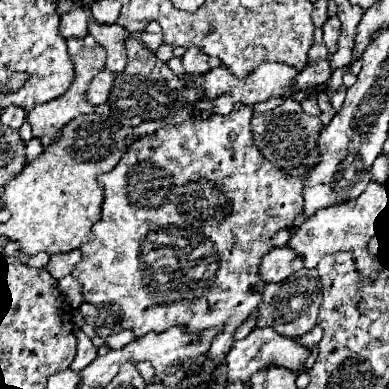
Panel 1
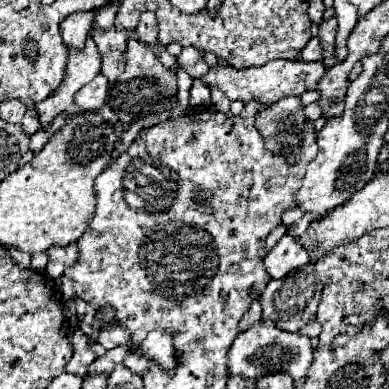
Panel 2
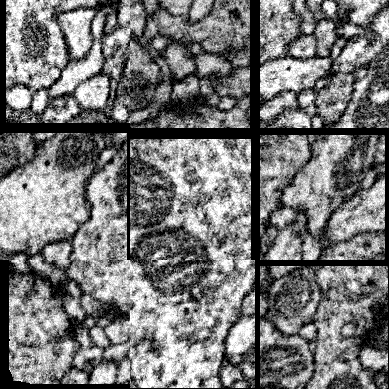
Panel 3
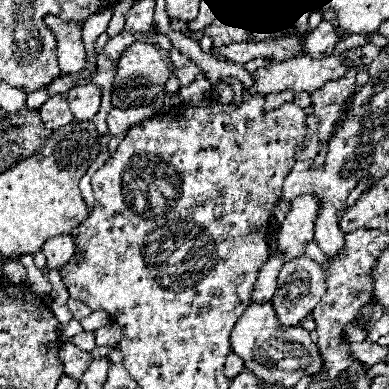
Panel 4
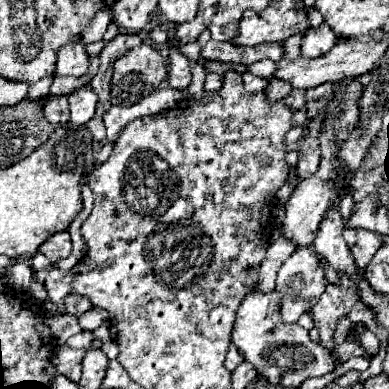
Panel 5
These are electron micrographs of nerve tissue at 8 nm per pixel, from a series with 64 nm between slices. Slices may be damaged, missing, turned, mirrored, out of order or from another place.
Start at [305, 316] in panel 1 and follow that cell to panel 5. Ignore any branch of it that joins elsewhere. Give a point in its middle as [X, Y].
[302, 281]

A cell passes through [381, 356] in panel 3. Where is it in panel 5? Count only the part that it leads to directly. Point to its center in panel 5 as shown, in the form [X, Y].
[265, 340]

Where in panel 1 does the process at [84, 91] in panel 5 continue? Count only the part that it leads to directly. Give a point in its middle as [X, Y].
[99, 90]

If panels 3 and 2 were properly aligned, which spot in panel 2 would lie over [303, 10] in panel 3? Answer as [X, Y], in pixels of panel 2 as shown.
[303, 12]

